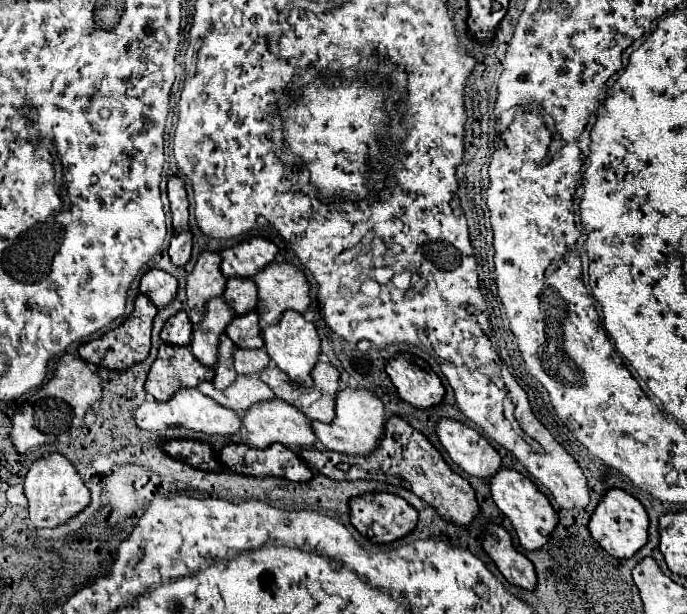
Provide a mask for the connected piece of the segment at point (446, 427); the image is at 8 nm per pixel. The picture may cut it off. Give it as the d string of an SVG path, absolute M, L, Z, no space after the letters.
M440 418L436 422L436 434L448 456L466 474L488 480L498 472L500 454L474 428L452 418Z

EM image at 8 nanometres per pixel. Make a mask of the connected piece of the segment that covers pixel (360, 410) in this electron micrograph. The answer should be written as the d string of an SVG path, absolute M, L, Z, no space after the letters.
M344 388L336 396L336 416L330 424L310 422L316 438L324 448L336 450L342 454L370 454L376 450L378 440L384 432L384 406L382 400L364 388Z

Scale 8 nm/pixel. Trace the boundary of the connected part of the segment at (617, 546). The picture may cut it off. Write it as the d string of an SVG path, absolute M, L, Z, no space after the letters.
M612 488L594 510L588 530L592 538L614 558L630 558L648 542L648 514L634 496L620 488Z

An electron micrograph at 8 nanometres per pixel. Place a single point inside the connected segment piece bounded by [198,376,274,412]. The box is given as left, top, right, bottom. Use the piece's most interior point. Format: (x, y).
(247, 390)

